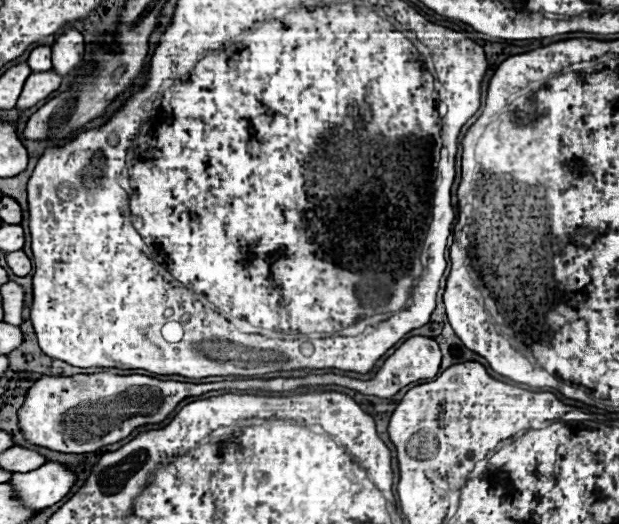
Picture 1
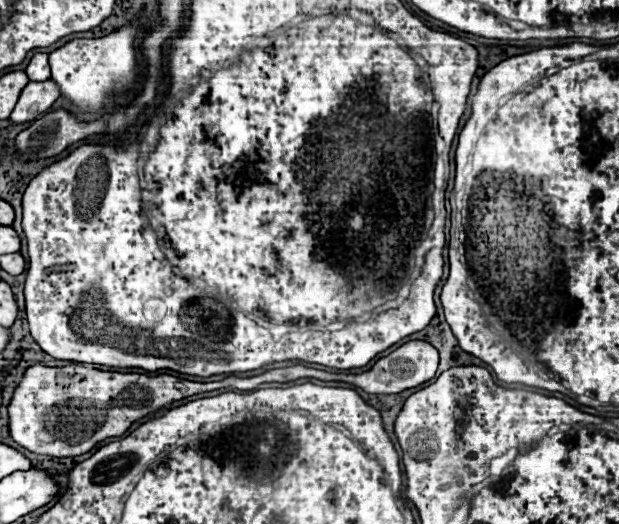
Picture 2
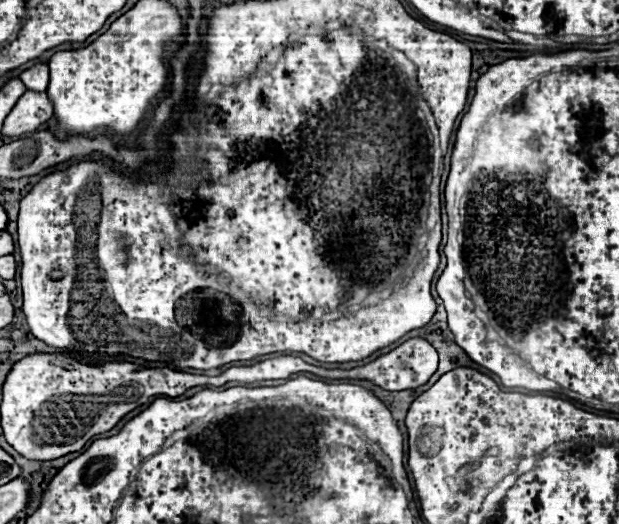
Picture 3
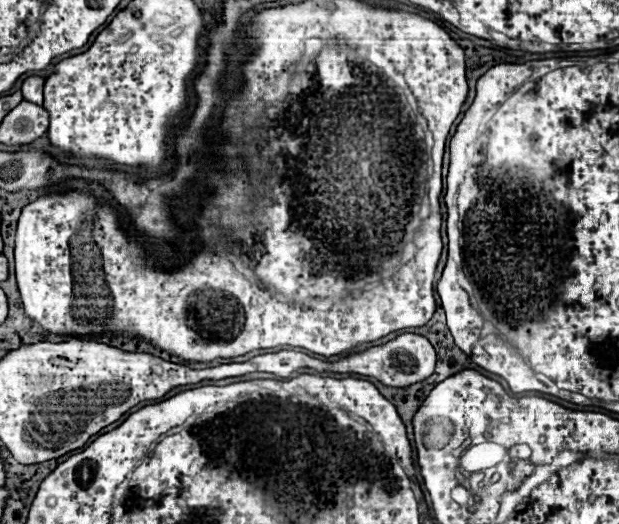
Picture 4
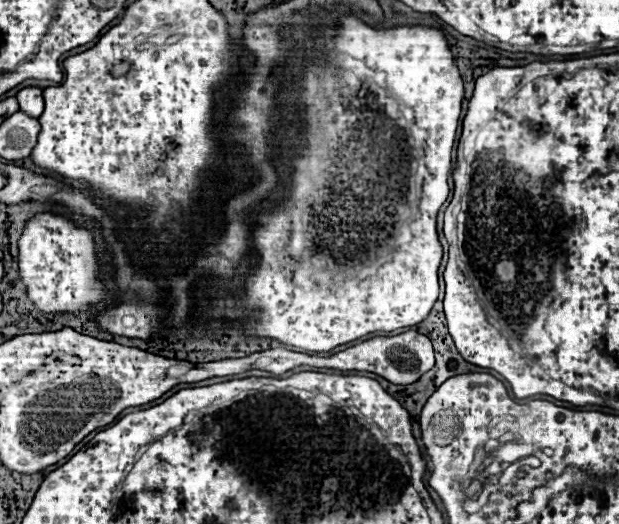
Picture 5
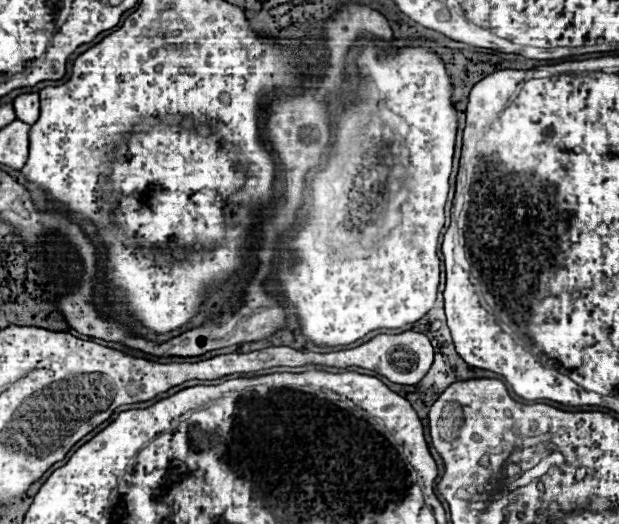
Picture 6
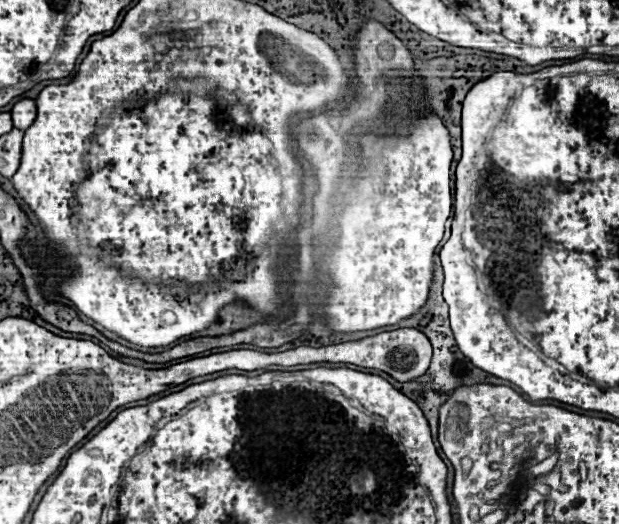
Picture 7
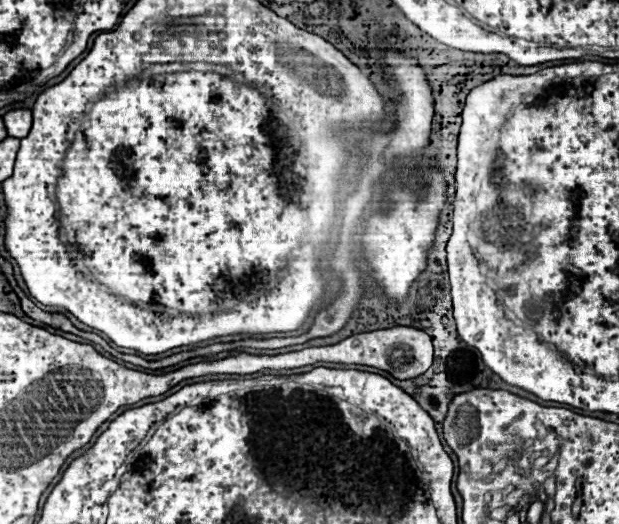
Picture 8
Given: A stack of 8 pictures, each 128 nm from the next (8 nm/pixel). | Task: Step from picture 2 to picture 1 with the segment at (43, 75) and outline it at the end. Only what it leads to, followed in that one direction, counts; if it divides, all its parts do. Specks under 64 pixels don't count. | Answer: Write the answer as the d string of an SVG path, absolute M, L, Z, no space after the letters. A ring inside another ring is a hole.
M38 46L30 52L28 64L34 72L42 72L42 70L50 70L52 62L50 62L50 46Z

